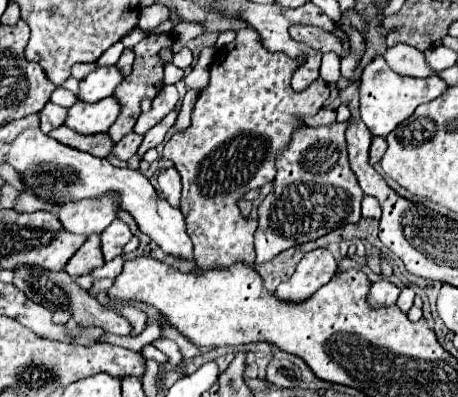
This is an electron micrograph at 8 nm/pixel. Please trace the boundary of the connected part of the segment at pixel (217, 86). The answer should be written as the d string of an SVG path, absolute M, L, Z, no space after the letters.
M241 29L235 41L231 41L211 63L211 79L197 97L191 113L191 127L185 133L175 133L165 145L163 157L175 163L175 169L181 176L179 209L185 217L187 233L194 245L196 265L202 269L230 267L237 262L251 264L255 261L254 233L258 221L245 219L237 209L237 201L249 189L263 187L265 183L273 181L275 155L289 145L293 129L301 123L297 115L315 115L329 97L329 87L323 79L317 79L301 93L291 89L291 77L299 65L299 59L291 59L283 53L269 53L265 47L261 47L259 35L253 29Z

